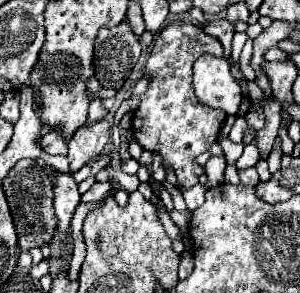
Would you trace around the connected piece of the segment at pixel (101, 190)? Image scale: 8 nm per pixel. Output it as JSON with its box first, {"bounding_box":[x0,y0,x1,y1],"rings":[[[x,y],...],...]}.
{"bounding_box":[81,181,113,203],"rings":[[[95,181],[95,185],[81,197],[81,201],[83,203],[89,203],[89,201],[99,201],[99,199],[103,199],[109,191],[113,189],[113,183],[111,181],[105,181],[105,183],[99,183],[99,181]]]}

